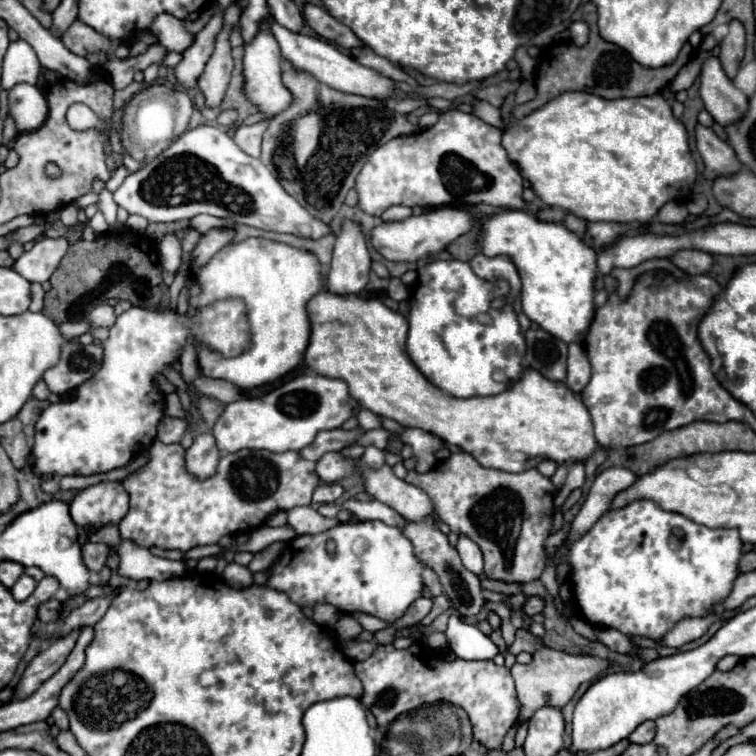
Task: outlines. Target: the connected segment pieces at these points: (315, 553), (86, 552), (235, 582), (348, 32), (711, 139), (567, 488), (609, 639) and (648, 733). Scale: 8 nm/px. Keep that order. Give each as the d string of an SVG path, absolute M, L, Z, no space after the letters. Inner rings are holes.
M358 521L358 523L340 523L326 533L314 537L296 537L286 543L280 559L268 571L268 585L272 589L284 591L300 607L312 607L316 603L330 603L340 611L368 613L386 623L400 619L406 609L422 597L422 563L414 557L414 549L398 527L390 527L382 521ZM328 541L336 543L336 555L326 551Z
M86 543L82 547L82 555L90 571L100 571L106 563L106 557L110 555L110 547L106 543Z
M230 563L230 565L226 565L226 569L224 569L224 581L226 581L230 587L234 587L234 589L250 587L250 585L252 585L252 573L250 573L248 567Z
M306 3L302 13L304 13L304 19L308 21L308 25L326 41L334 41L336 45L346 47L346 49L362 45L362 41L354 35L354 31L350 27L346 27L344 23L336 21L326 9Z
M698 123L694 127L694 137L696 137L698 153L702 155L702 161L706 165L704 169L706 177L730 175L742 169L742 165L734 161L734 149L730 149L730 145L722 141L710 127L704 127Z
M574 463L574 465L570 467L570 471L568 471L566 483L562 485L560 493L556 495L556 507L560 507L560 505L566 501L566 497L568 497L576 487L582 487L582 485L584 485L582 477L584 477L584 463Z
M596 627L594 629L596 633L596 639L600 643L604 643L608 649L612 651L618 651L618 653L628 653L630 649L634 649L636 645L626 637L622 635L618 629L606 629L606 627Z
M644 721L642 725L636 727L634 733L630 733L630 743L638 743L638 745L644 745L644 743L650 743L656 735L656 725L654 721Z

